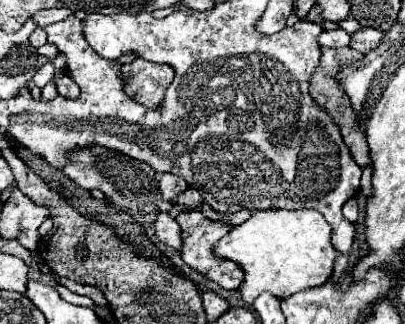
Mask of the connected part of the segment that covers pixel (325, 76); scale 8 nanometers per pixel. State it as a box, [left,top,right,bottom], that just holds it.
[309,47,371,167]

